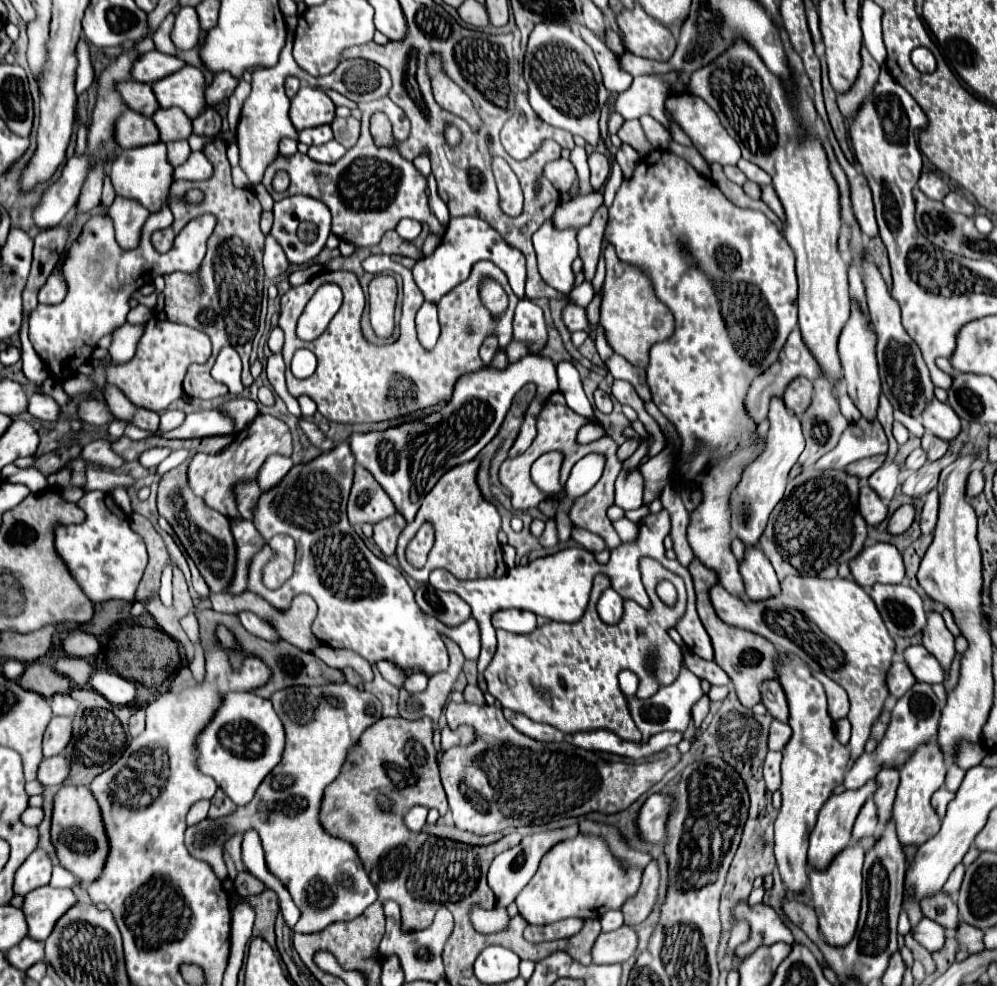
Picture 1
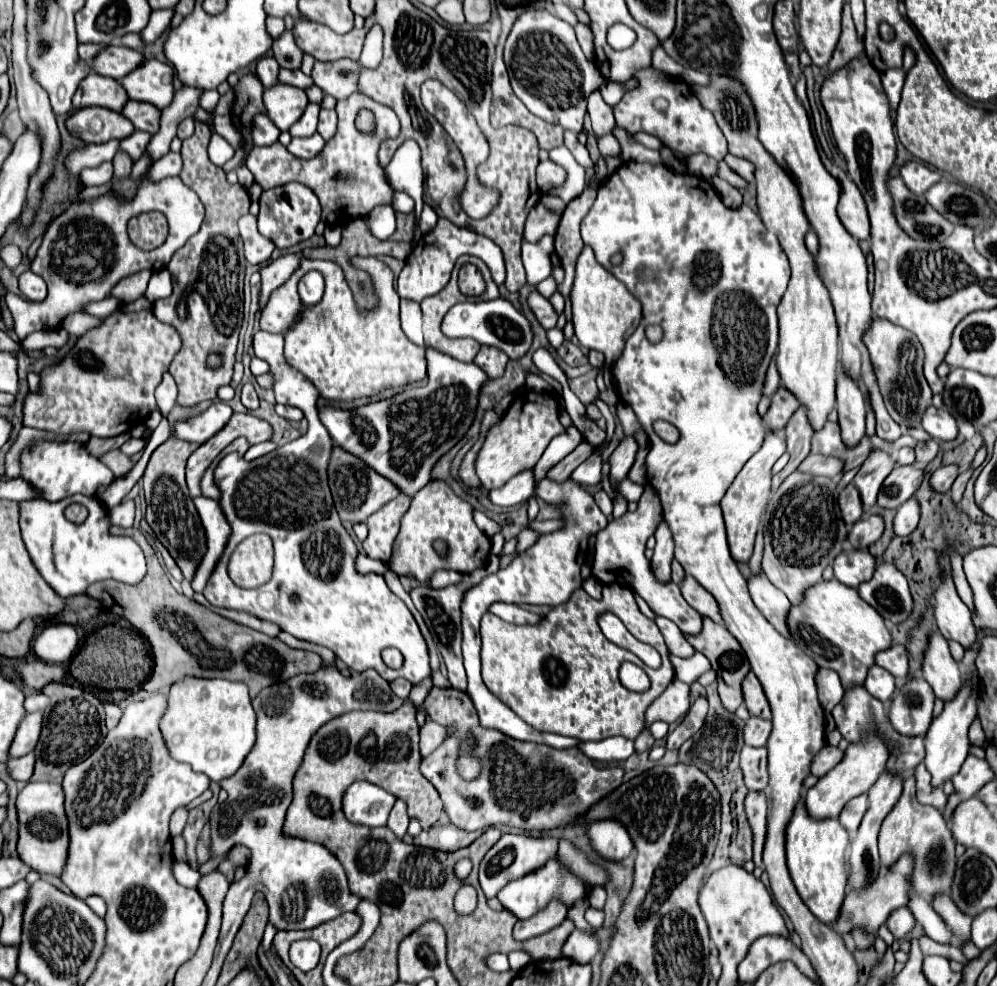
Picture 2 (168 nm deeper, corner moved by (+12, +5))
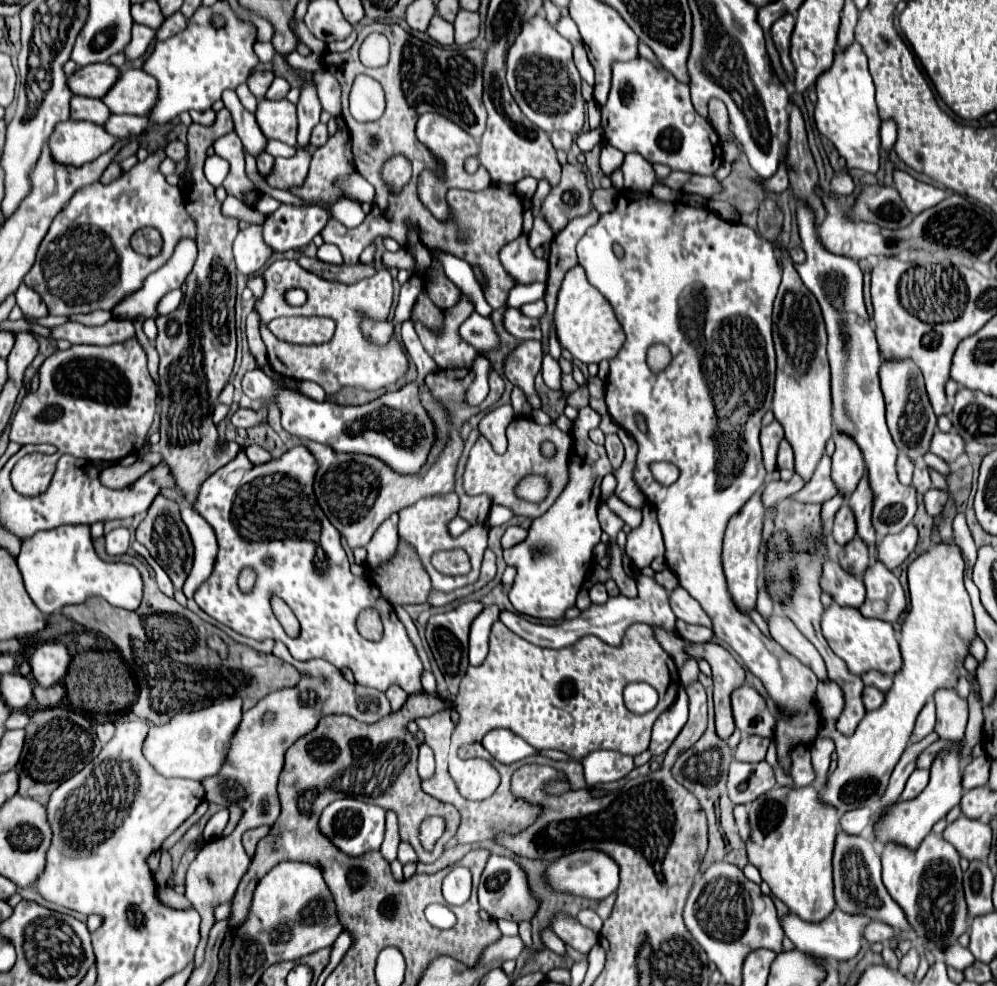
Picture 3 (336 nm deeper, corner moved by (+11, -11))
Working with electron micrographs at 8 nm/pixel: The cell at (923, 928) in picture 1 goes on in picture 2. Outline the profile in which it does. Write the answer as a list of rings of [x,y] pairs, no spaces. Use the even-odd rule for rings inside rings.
[[[905,906],[905,908],[897,908],[897,912],[893,912],[889,916],[889,922],[887,922],[891,934],[901,940],[901,938],[907,938],[909,932],[915,928],[915,918],[911,914],[911,910]]]

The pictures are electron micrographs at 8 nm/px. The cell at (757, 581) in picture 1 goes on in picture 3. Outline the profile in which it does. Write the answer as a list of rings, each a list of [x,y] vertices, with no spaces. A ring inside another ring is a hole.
[[[774,614],[768,620],[768,628],[772,638],[794,658],[798,658],[802,664],[806,664],[816,676],[818,680],[828,680],[828,672],[826,672],[826,664],[820,656],[820,652],[808,642],[806,636],[802,636],[802,632],[798,632],[798,628],[794,628],[794,624],[780,614]]]

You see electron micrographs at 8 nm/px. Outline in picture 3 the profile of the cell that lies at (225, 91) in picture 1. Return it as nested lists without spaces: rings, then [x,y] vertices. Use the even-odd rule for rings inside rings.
[[[154,152],[152,158],[138,162],[132,170],[124,172],[118,180],[110,184],[94,182],[86,188],[80,188],[68,206],[58,212],[54,218],[48,234],[44,236],[32,272],[24,276],[24,284],[30,286],[40,294],[40,298],[48,304],[48,312],[54,316],[68,316],[68,314],[86,314],[92,310],[112,310],[120,300],[130,296],[132,292],[142,288],[146,276],[158,270],[174,252],[174,244],[182,236],[194,238],[194,222],[186,216],[184,210],[184,196],[178,188],[170,186],[166,178],[158,172],[158,164],[164,160],[164,152]],[[152,226],[164,238],[164,248],[158,256],[148,258],[132,250],[130,238],[136,230]]]

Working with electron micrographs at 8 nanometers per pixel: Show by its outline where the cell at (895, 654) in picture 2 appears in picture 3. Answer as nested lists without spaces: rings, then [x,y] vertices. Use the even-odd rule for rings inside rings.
[[[870,670],[870,672],[862,674],[862,682],[864,682],[864,686],[874,686],[874,688],[878,688],[882,692],[888,692],[890,684],[892,684],[892,678],[878,672],[878,670]]]

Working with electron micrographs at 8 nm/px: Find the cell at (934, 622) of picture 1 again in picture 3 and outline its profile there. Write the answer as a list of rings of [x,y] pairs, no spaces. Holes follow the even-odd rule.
[[[942,690],[936,700],[936,728],[934,732],[944,740],[964,738],[968,722],[968,704],[962,700],[956,690]]]

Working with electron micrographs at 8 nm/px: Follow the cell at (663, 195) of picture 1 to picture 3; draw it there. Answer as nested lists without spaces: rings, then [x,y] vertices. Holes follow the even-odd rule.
[[[622,190],[616,198],[616,208],[604,216],[600,216],[598,224],[594,228],[590,228],[582,240],[578,242],[576,246],[576,252],[578,252],[578,264],[586,270],[586,276],[588,276],[588,282],[598,290],[602,292],[602,296],[610,302],[624,334],[626,334],[626,342],[622,344],[620,352],[610,360],[610,374],[606,378],[606,406],[608,406],[608,412],[610,416],[614,418],[614,422],[624,428],[626,432],[630,432],[634,436],[634,440],[638,442],[638,456],[636,456],[636,466],[634,466],[634,482],[636,486],[640,488],[640,492],[648,498],[650,506],[656,510],[658,514],[658,522],[660,522],[660,528],[662,528],[662,534],[664,534],[664,544],[666,544],[666,562],[668,562],[668,568],[678,576],[680,580],[680,586],[688,590],[688,594],[692,598],[696,598],[700,602],[700,606],[704,608],[704,612],[710,616],[712,620],[712,630],[714,634],[728,642],[736,652],[738,656],[744,660],[744,664],[748,666],[748,670],[758,676],[762,680],[762,684],[766,686],[770,698],[784,710],[784,716],[776,722],[776,734],[774,734],[774,740],[776,740],[776,746],[778,746],[778,758],[786,768],[790,768],[790,744],[810,744],[816,740],[816,734],[818,734],[818,728],[820,728],[820,718],[818,718],[818,710],[814,706],[814,692],[816,692],[816,684],[818,684],[818,678],[814,676],[814,672],[810,672],[802,662],[794,660],[794,656],[790,656],[788,652],[784,652],[784,648],[766,638],[758,626],[750,620],[748,614],[742,614],[734,608],[732,600],[730,600],[730,594],[728,594],[728,588],[726,588],[726,578],[724,578],[724,572],[722,572],[722,558],[720,558],[720,552],[722,552],[722,540],[724,540],[724,530],[726,530],[726,524],[728,520],[738,514],[742,510],[742,506],[754,496],[754,492],[758,492],[762,486],[764,486],[764,480],[766,480],[766,470],[762,468],[762,452],[760,452],[760,444],[758,444],[758,434],[760,434],[760,420],[762,416],[770,410],[772,406],[772,396],[774,396],[774,370],[776,370],[776,362],[774,362],[774,342],[772,342],[772,304],[774,304],[774,298],[776,298],[776,292],[778,292],[778,284],[780,284],[780,268],[778,268],[778,262],[774,258],[774,250],[772,250],[772,244],[768,242],[768,250],[766,254],[762,254],[762,238],[748,226],[744,224],[730,224],[726,220],[722,220],[720,216],[716,216],[712,210],[708,208],[690,208],[688,204],[682,204],[682,202],[660,202],[656,200],[652,194],[648,192],[630,192],[630,190]],[[612,244],[620,244],[622,250],[624,250],[624,256],[618,258],[612,250]],[[652,344],[664,344],[670,348],[672,352],[672,362],[670,366],[660,372],[658,376],[650,372],[648,364],[646,364],[646,352]],[[634,414],[644,414],[646,416],[646,424],[648,424],[648,432],[640,432],[636,428],[636,422],[634,422]],[[652,462],[672,462],[680,468],[680,478],[678,482],[674,482],[672,486],[662,486],[650,472],[650,464]]]

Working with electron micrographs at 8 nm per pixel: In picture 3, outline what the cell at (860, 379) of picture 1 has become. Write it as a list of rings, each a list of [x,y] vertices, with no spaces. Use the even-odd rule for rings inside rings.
[[[838,432],[832,436],[836,442],[836,450],[832,454],[832,482],[844,498],[850,498],[850,494],[856,490],[860,478],[864,476],[864,464],[862,464],[862,452],[858,452],[858,446],[854,440],[848,440],[850,436],[838,436]]]

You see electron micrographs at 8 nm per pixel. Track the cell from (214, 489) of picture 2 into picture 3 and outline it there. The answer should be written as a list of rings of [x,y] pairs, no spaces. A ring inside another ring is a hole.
[[[222,108],[216,112],[216,120],[210,126],[192,124],[188,128],[188,170],[190,170],[190,188],[186,194],[186,210],[190,218],[196,222],[196,242],[198,242],[198,260],[194,264],[194,270],[188,274],[186,282],[182,284],[182,302],[180,306],[166,314],[156,318],[158,326],[158,338],[156,338],[156,350],[160,354],[160,442],[158,452],[162,454],[162,460],[168,462],[176,474],[176,480],[180,488],[186,492],[188,502],[194,502],[194,496],[198,494],[200,482],[206,480],[212,472],[222,468],[222,464],[228,464],[240,450],[234,442],[218,442],[218,430],[212,424],[212,410],[216,406],[216,398],[222,392],[224,384],[228,382],[234,366],[236,356],[236,332],[234,332],[234,298],[236,298],[236,282],[234,282],[234,258],[232,258],[232,242],[238,234],[238,220],[226,218],[220,212],[220,202],[214,196],[214,186],[208,184],[204,178],[202,166],[206,160],[206,150],[226,132],[232,132],[232,120],[230,112]]]

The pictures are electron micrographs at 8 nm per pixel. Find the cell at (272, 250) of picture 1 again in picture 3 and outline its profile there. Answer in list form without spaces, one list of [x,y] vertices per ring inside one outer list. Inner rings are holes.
[[[248,226],[240,230],[234,240],[234,260],[242,274],[256,274],[264,268],[272,248],[262,238],[262,226]]]

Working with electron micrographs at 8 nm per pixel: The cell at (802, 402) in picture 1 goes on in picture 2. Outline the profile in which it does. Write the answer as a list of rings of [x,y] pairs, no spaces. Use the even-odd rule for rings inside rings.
[[[779,386],[777,392],[771,398],[771,408],[765,414],[765,422],[769,430],[781,430],[793,416],[793,412],[799,408],[799,400],[793,392],[789,392],[785,386]]]

